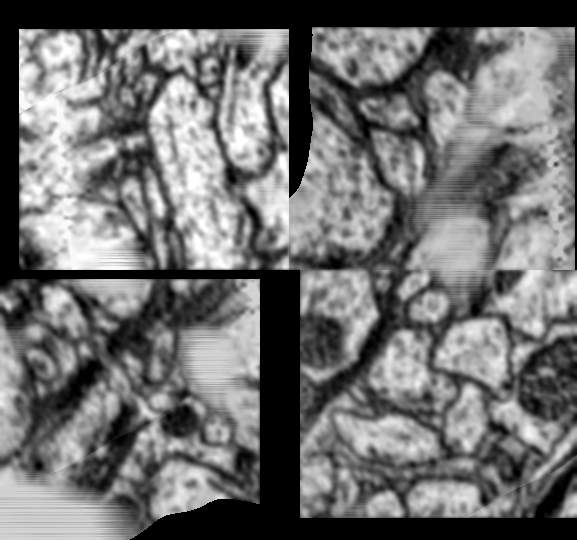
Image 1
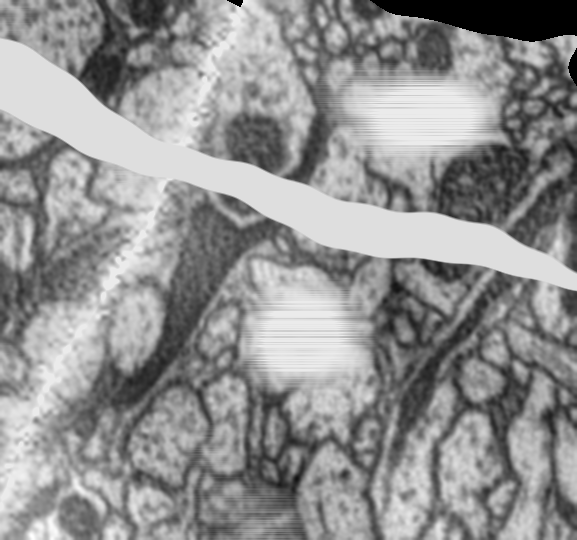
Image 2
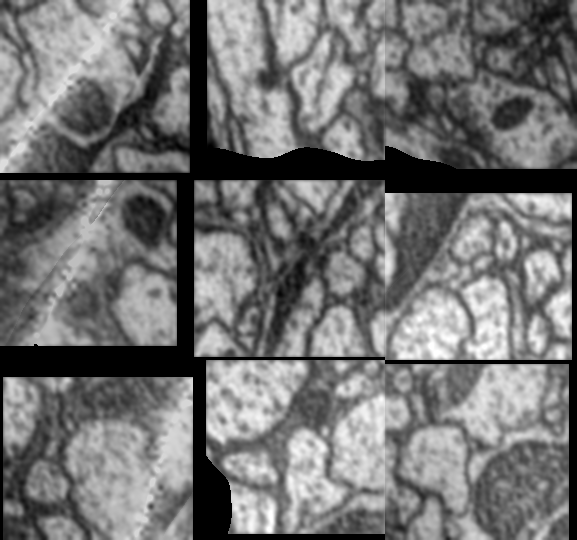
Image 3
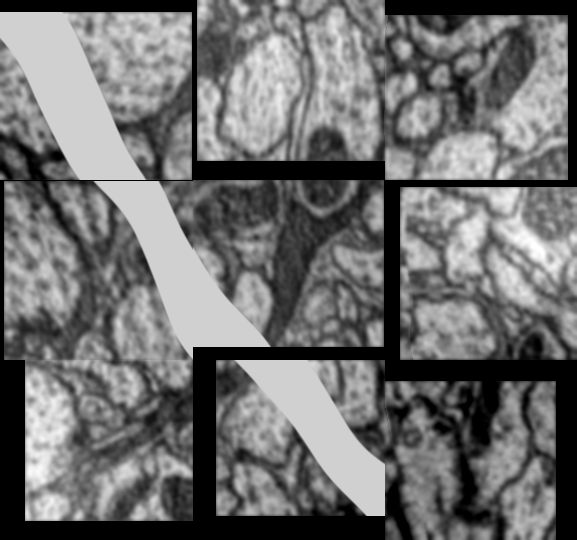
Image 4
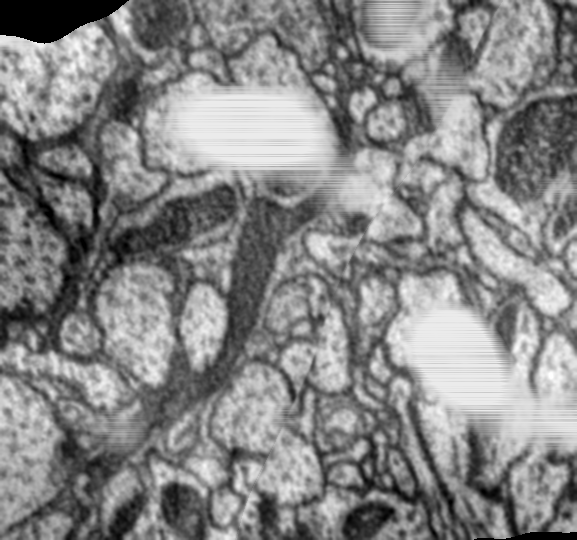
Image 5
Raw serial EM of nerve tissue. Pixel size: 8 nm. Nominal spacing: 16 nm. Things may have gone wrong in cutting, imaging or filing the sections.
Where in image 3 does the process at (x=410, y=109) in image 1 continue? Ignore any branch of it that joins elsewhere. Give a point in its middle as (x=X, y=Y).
(x=254, y=465)

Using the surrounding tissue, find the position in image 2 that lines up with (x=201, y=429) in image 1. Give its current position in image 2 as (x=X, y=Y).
(x=99, y=531)

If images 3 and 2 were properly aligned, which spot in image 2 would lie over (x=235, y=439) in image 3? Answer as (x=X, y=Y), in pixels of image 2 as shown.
(x=0, y=158)

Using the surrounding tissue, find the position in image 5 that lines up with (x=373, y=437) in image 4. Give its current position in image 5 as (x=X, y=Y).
(x=348, y=402)

